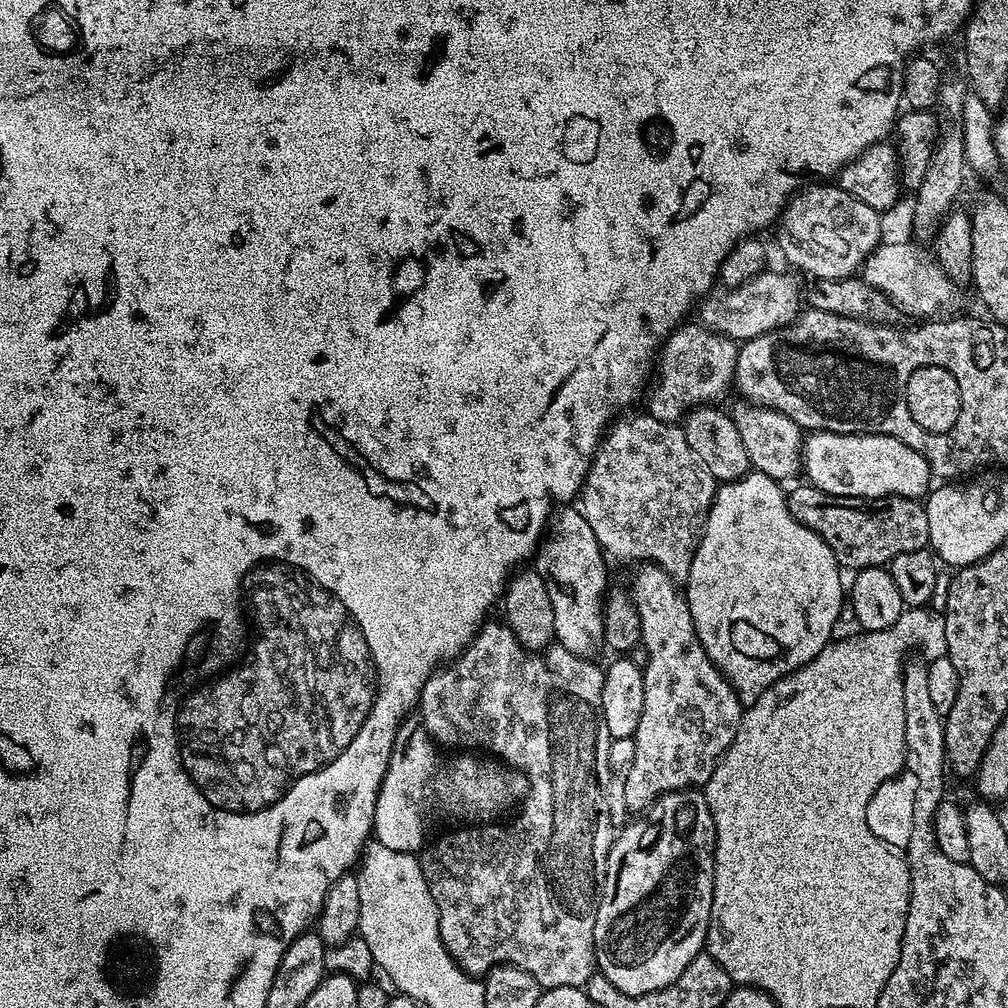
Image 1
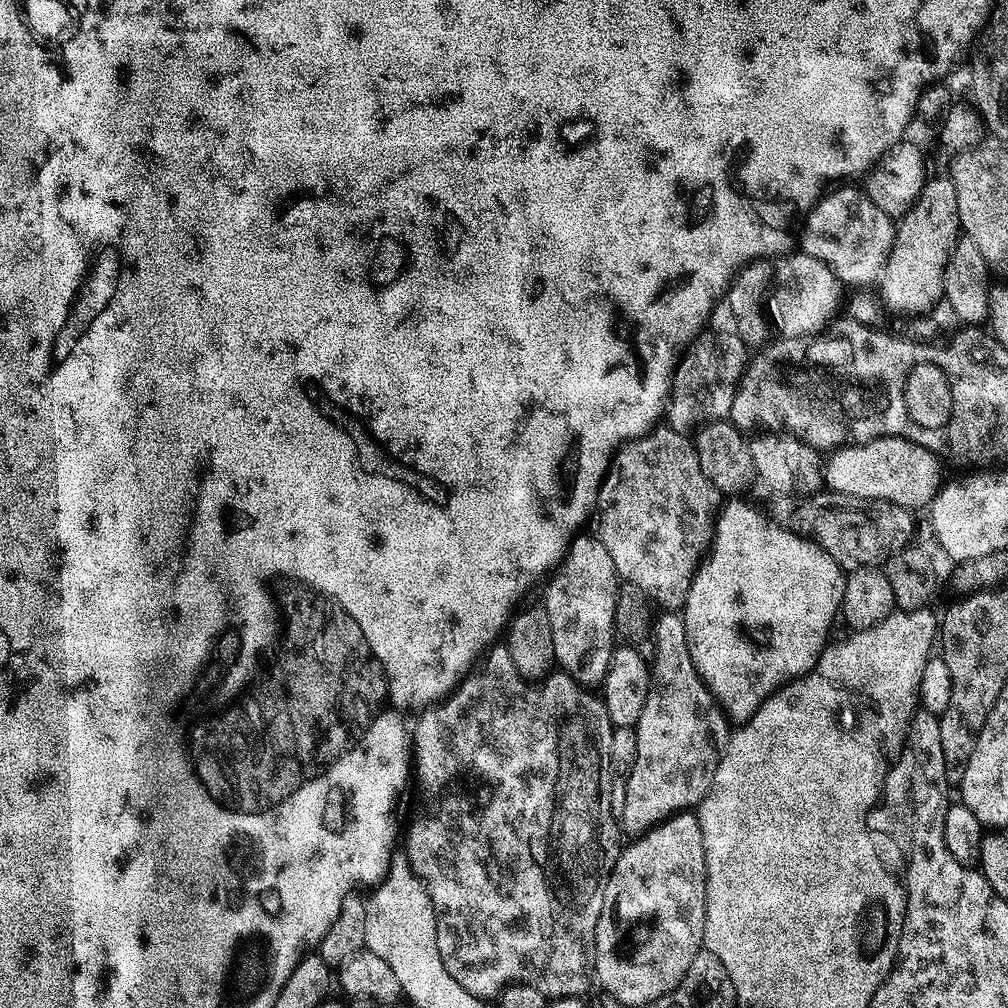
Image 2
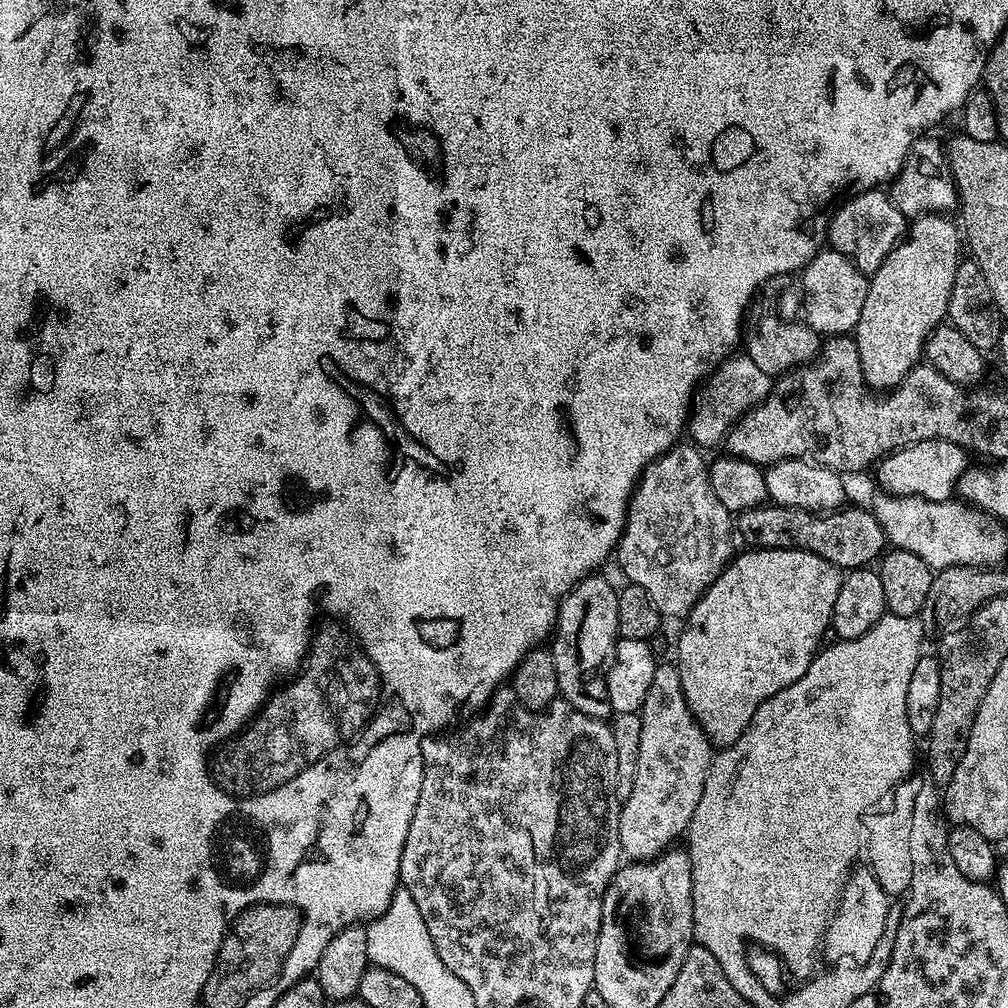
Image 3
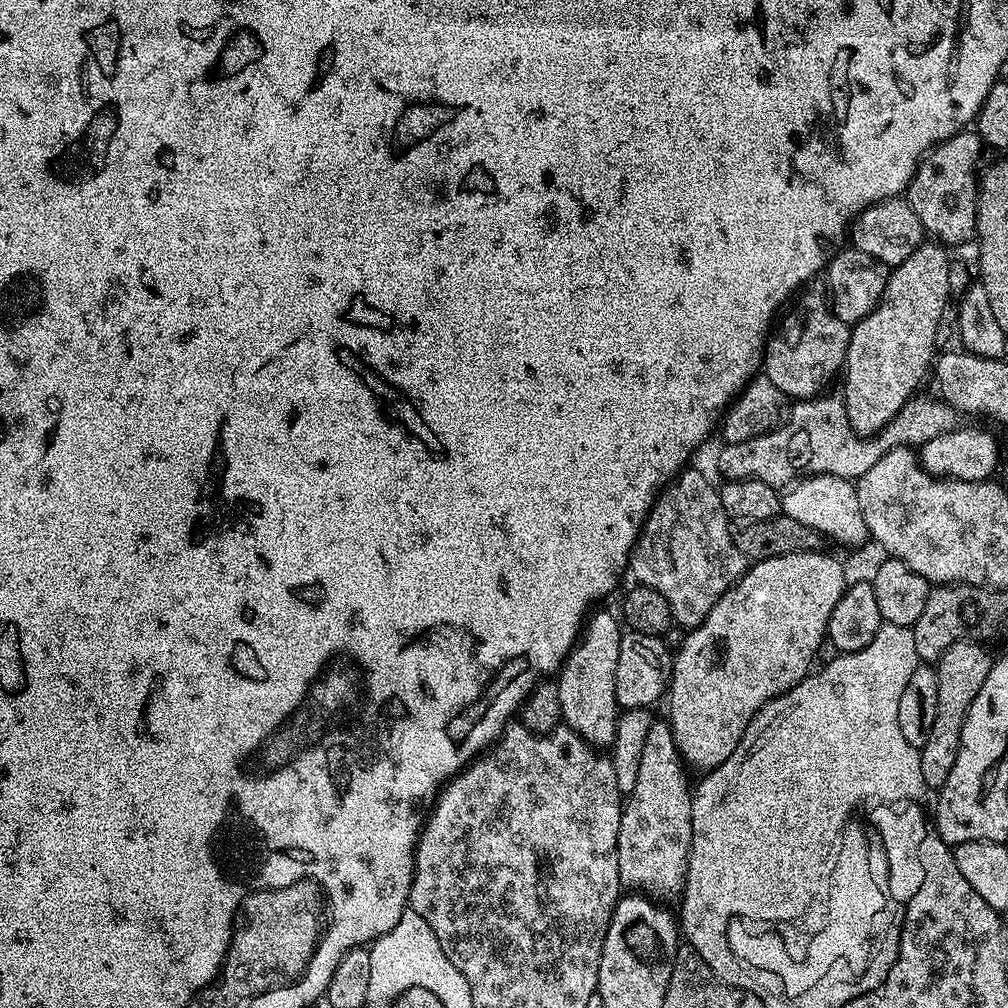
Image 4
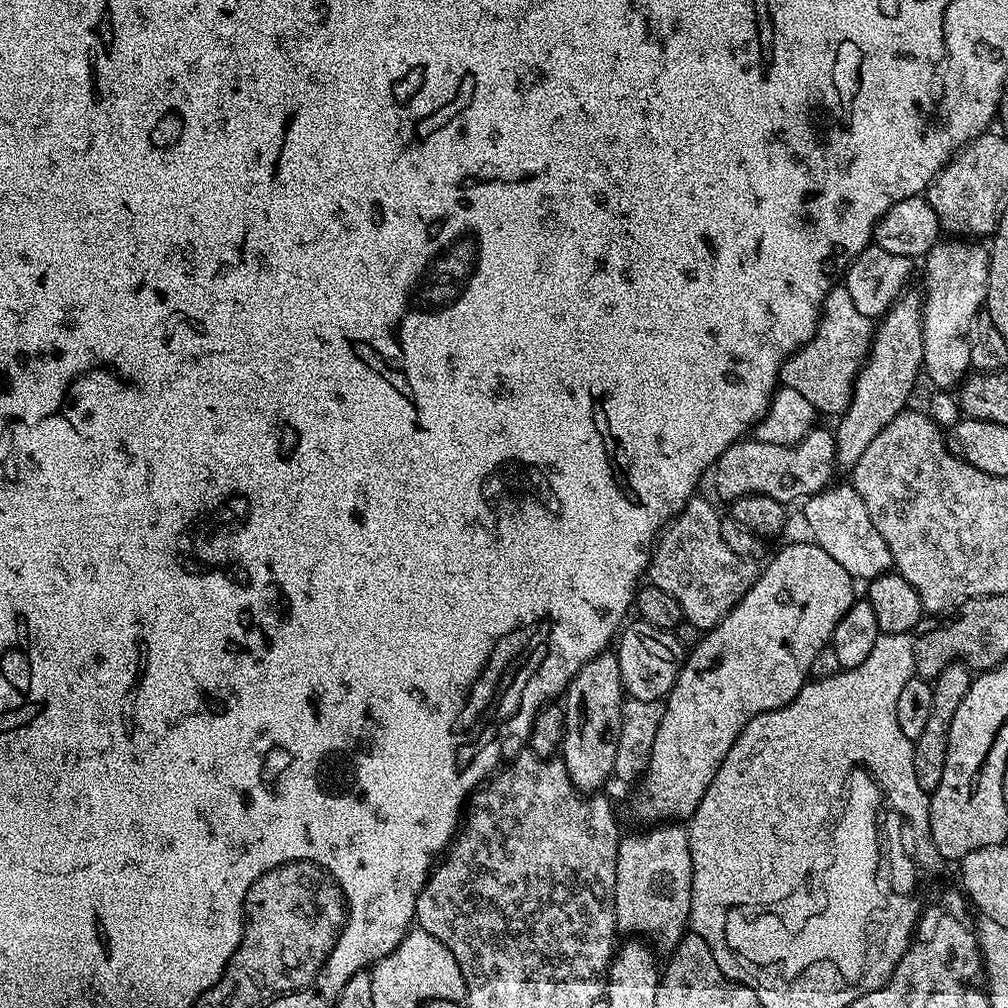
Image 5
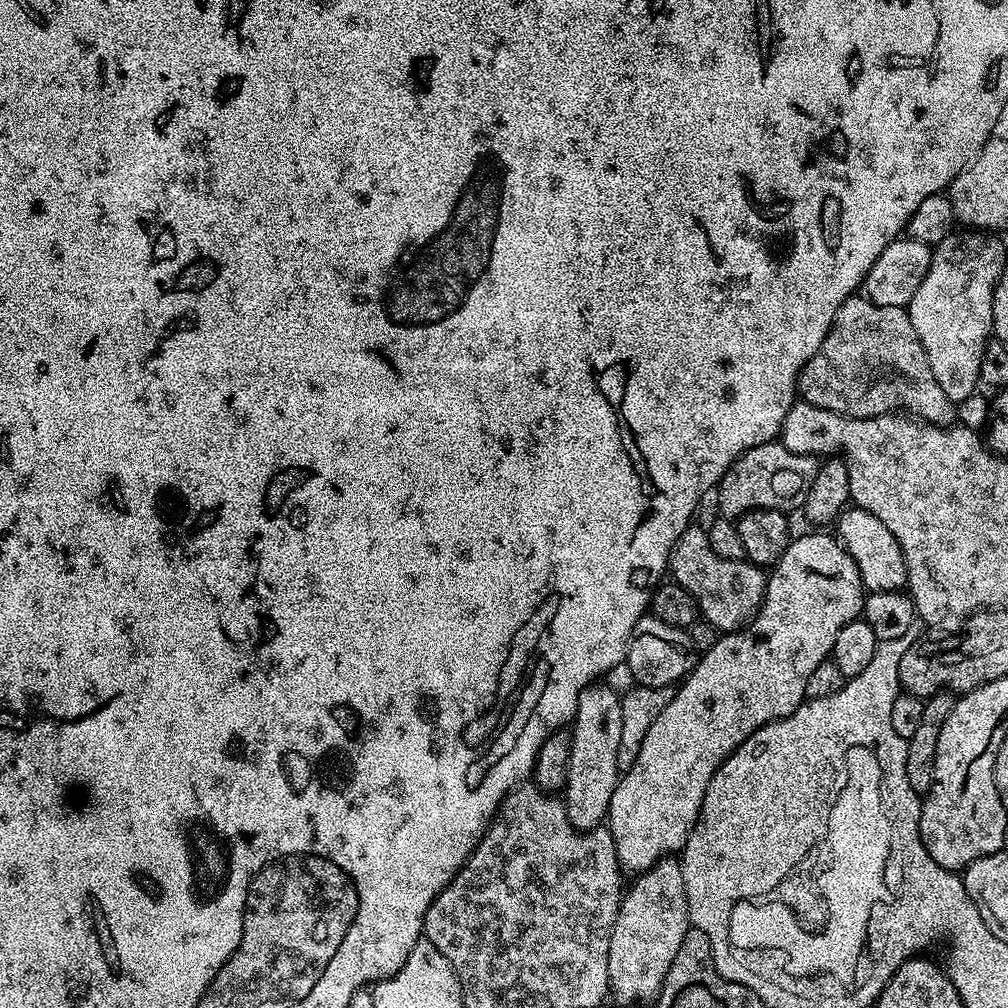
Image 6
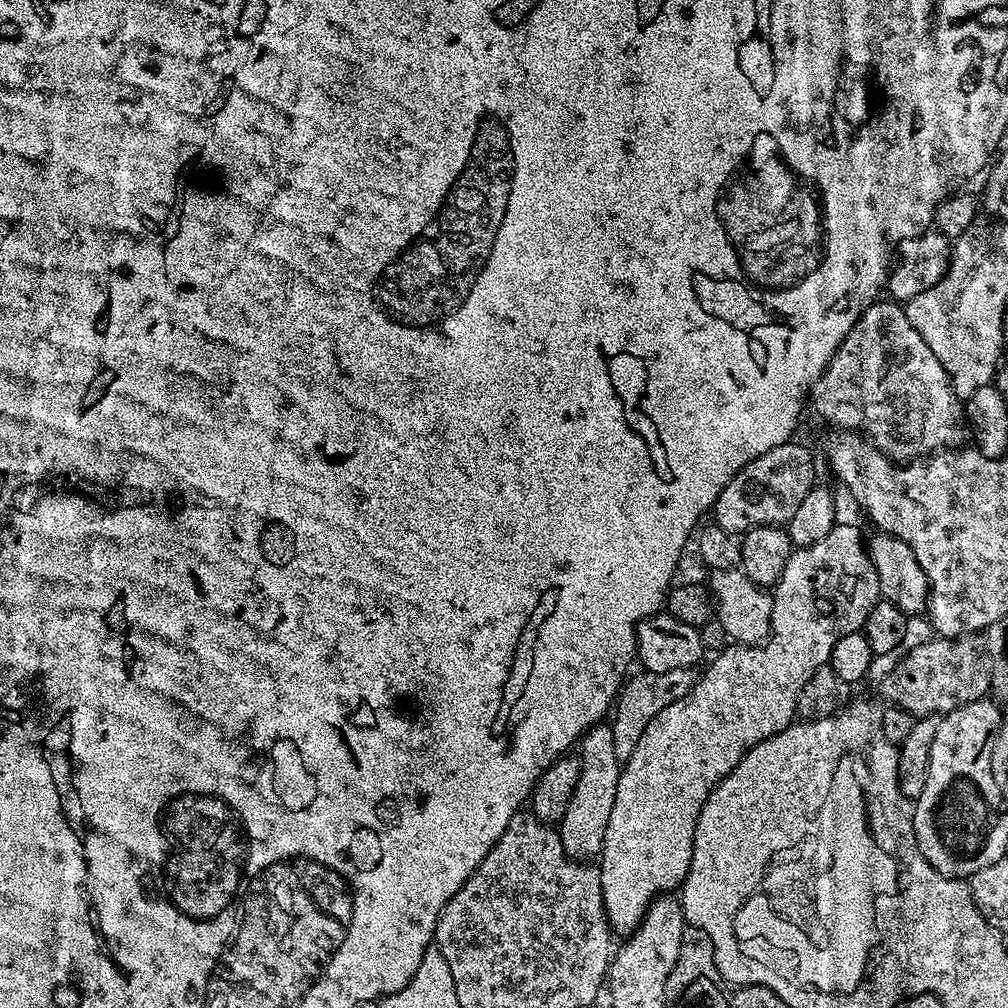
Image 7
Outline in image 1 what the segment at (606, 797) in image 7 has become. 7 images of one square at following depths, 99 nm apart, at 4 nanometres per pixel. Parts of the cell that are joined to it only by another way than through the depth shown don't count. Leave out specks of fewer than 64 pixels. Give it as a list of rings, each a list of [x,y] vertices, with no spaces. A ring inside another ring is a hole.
[[[560,507],[553,511],[548,521],[547,539],[539,545],[534,556],[534,571],[546,582],[546,590],[550,590],[555,643],[570,650],[570,654],[596,658],[604,644],[604,598],[610,587],[608,568],[604,565],[606,553],[598,538],[594,538],[594,530],[590,530],[590,522],[586,522],[579,507]]]

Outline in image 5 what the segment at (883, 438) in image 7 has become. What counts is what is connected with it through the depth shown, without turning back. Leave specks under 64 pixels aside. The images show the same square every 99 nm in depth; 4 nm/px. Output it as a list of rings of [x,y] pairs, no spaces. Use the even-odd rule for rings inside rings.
[[[837,282],[828,289],[824,306],[820,310],[820,321],[816,332],[797,352],[792,353],[780,368],[779,383],[790,390],[798,390],[810,406],[816,408],[817,413],[824,412],[831,418],[839,417],[850,406],[852,401],[852,387],[856,376],[860,373],[860,365],[867,360],[869,352],[872,351],[872,334],[874,331],[873,317],[866,314],[858,314],[854,310],[854,302],[850,302],[850,294],[844,289],[843,283]]]

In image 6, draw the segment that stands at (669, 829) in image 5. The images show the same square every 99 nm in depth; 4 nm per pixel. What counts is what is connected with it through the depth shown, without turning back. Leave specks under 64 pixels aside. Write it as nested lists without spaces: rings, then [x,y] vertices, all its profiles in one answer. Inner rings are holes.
[[[665,858],[639,873],[632,885],[620,897],[620,913],[616,915],[614,930],[610,930],[610,954],[608,955],[608,986],[611,999],[620,1004],[651,1005],[659,996],[666,974],[670,970],[670,962],[674,962],[678,954],[678,946],[682,946],[682,938],[686,938],[690,927],[688,903],[686,902],[686,886],[682,882],[682,870],[679,859]]]

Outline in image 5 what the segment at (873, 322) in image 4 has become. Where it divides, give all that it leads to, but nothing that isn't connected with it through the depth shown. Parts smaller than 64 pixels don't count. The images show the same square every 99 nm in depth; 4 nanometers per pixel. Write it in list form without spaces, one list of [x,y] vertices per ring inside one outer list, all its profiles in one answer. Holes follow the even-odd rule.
[[[912,290],[905,291],[900,299],[892,303],[891,308],[879,317],[872,334],[872,351],[869,352],[867,360],[860,365],[860,373],[852,387],[852,401],[850,406],[835,421],[834,435],[836,438],[836,468],[839,471],[851,473],[856,465],[860,463],[866,446],[874,442],[878,430],[886,427],[893,418],[909,407],[908,399],[916,388],[916,379],[921,379],[924,367],[924,343],[922,342],[922,330],[924,329],[924,314],[922,311],[922,300]]]

